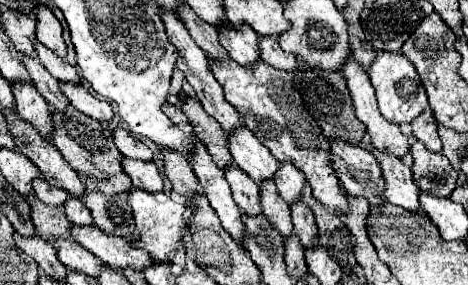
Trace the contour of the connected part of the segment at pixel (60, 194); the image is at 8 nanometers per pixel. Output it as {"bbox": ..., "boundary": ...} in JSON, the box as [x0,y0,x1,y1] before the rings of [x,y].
{"bbox":[35,179,69,207],"boundary":[[[43,179],[35,181],[35,195],[37,195],[37,199],[41,199],[45,205],[55,205],[55,207],[61,207],[61,205],[69,199],[67,191],[57,189],[57,187],[49,187]]]}

